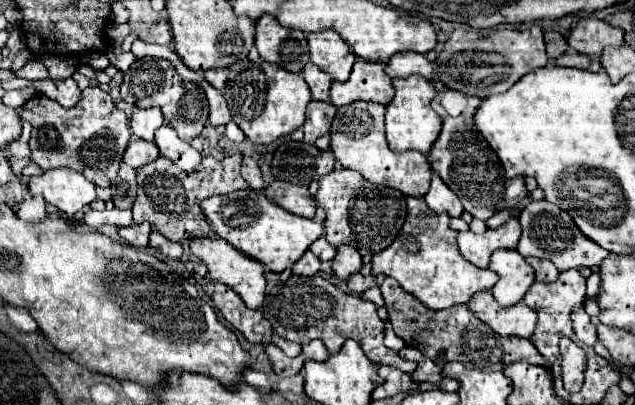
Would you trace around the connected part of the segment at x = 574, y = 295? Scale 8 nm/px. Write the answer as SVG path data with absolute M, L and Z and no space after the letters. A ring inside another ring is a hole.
M566 270L566 272L560 272L558 280L552 282L552 284L544 284L544 282L534 282L532 288L526 292L524 296L524 302L536 310L538 314L538 324L536 324L536 332L534 336L530 338L530 342L540 350L540 354L544 358L548 358L552 362L552 374L554 376L562 376L562 370L560 370L560 362L562 362L562 356L558 354L558 342L560 338L568 336L568 338L574 338L574 330L572 330L572 320L570 320L570 314L572 314L572 308L576 304L582 304L586 300L586 278L580 276L578 270Z

